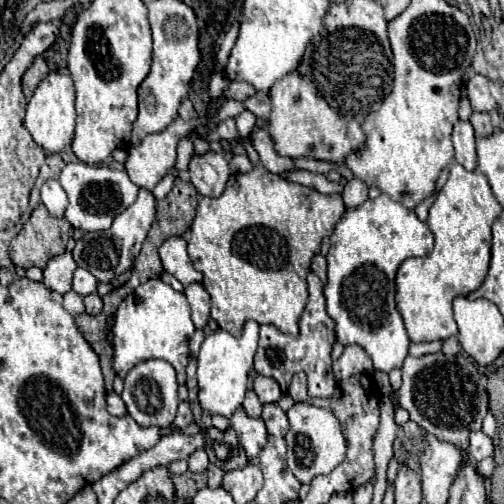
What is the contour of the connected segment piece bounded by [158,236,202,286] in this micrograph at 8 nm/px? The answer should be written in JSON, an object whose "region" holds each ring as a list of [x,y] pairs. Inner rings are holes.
{"region":[[[172,236],[168,238],[160,248],[158,248],[162,266],[166,272],[170,272],[176,280],[180,280],[184,286],[192,282],[202,282],[200,272],[192,266],[192,260],[186,252],[186,240],[182,236]]]}

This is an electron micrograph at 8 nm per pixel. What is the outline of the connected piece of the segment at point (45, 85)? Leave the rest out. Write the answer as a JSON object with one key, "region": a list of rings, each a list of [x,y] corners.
{"region":[[[50,72],[34,90],[28,106],[26,106],[26,128],[32,134],[34,142],[46,150],[46,154],[54,154],[70,146],[74,138],[74,84],[72,78],[64,72]]]}

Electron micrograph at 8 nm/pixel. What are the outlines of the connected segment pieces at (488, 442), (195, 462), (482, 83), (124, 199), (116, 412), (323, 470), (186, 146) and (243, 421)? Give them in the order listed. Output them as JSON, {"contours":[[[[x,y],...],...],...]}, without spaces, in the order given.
{"contours":[[[[472,432],[470,434],[470,448],[468,448],[468,454],[472,454],[470,458],[480,462],[488,456],[494,454],[494,444],[492,444],[492,438],[486,436],[484,432]]],[[[196,450],[190,458],[188,458],[188,470],[190,472],[204,472],[208,468],[208,456],[204,450]]],[[[474,74],[468,82],[466,82],[466,90],[468,90],[468,98],[472,104],[472,110],[476,112],[490,112],[496,108],[494,98],[490,96],[488,90],[488,78],[482,74]]],[[[84,162],[68,164],[60,174],[60,184],[70,200],[64,218],[82,232],[108,230],[114,222],[114,216],[120,214],[126,206],[130,206],[138,194],[138,186],[128,178],[124,170],[114,170],[114,168],[96,166],[96,164],[90,166]]],[[[108,394],[108,412],[112,414],[112,416],[126,416],[128,412],[126,412],[126,404],[122,402],[122,398],[118,396],[118,394]]],[[[298,402],[286,414],[288,414],[288,422],[290,422],[290,428],[286,434],[286,442],[288,442],[286,460],[288,460],[288,466],[292,468],[294,476],[302,484],[310,484],[316,476],[332,472],[346,456],[344,432],[340,428],[340,422],[332,414],[332,410],[318,408],[308,402]]],[[[184,136],[184,140],[180,140],[178,148],[180,148],[180,160],[176,162],[176,168],[180,166],[182,170],[186,170],[186,168],[188,168],[188,162],[190,162],[190,156],[192,156],[192,152],[194,152],[192,136]]],[[[240,406],[232,416],[230,416],[230,426],[236,430],[240,446],[246,450],[248,458],[254,458],[262,446],[266,444],[268,432],[264,426],[262,418],[252,418],[244,412],[244,406]]]]}

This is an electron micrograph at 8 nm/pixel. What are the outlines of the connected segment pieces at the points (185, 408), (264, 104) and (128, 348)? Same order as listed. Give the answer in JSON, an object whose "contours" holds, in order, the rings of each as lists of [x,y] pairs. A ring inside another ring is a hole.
{"contours":[[[[180,402],[178,414],[176,414],[176,420],[174,420],[174,426],[186,428],[192,422],[194,422],[194,414],[192,414],[192,408],[190,408],[190,402]]],[[[256,92],[254,96],[250,96],[246,102],[244,102],[244,106],[250,110],[250,112],[254,112],[258,118],[264,118],[264,120],[268,120],[268,116],[270,116],[270,98],[268,98],[268,92]]],[[[146,280],[134,292],[130,292],[114,314],[114,370],[124,378],[140,360],[162,358],[168,360],[176,374],[178,384],[186,382],[188,366],[188,342],[194,334],[194,324],[190,320],[190,306],[182,292],[176,292],[162,280]]]]}

